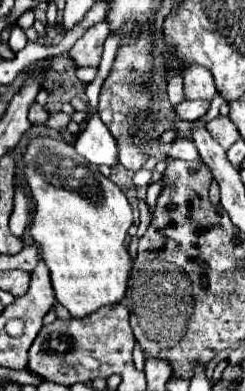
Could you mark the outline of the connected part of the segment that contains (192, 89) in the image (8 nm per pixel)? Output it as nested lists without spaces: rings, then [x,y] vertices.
[[[197,64],[185,68],[185,98],[187,100],[197,100],[197,98],[211,100],[215,92],[217,90],[215,90],[213,74],[209,74],[209,70]]]

